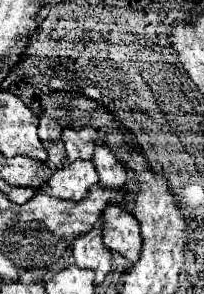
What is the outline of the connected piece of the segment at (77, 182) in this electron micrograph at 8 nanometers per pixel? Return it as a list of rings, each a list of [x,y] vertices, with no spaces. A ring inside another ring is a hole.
[[[78,159],[78,163],[68,163],[62,169],[54,171],[44,187],[44,193],[48,193],[50,197],[82,201],[86,199],[90,187],[94,187],[96,183],[98,173],[94,169],[94,163]]]

